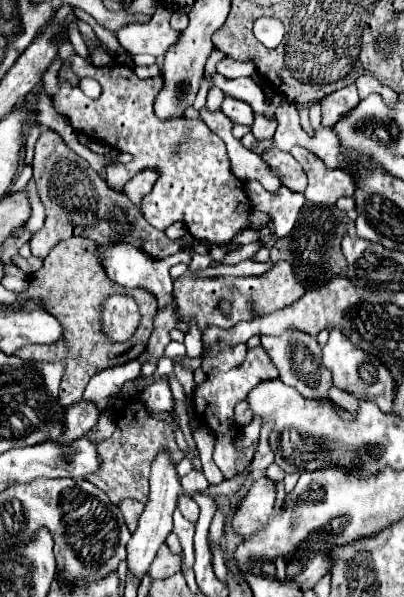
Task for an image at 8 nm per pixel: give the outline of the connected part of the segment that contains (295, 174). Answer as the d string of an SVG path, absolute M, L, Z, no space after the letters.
M268 147L268 149L262 153L262 159L264 159L270 167L278 169L278 173L284 177L284 179L282 179L282 185L284 185L284 187L288 187L288 189L292 189L292 191L298 191L298 193L304 193L306 183L308 183L306 173L304 173L302 165L300 165L290 153L282 153L282 151L274 149L274 147Z

